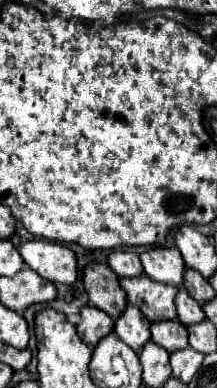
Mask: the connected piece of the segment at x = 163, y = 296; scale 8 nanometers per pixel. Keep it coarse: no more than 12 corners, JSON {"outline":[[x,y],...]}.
{"outline":[[147,275],[119,279],[151,321],[177,319],[177,289]]}

